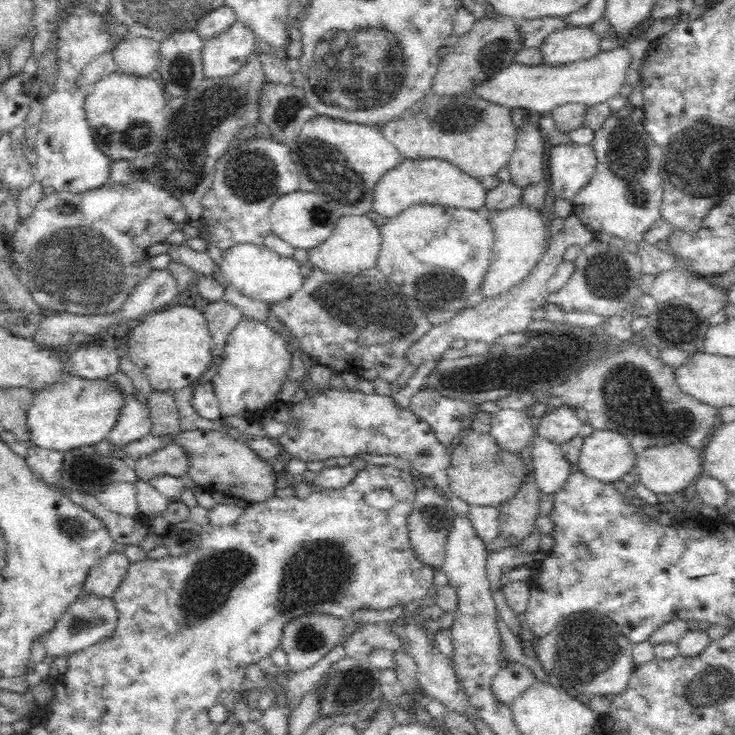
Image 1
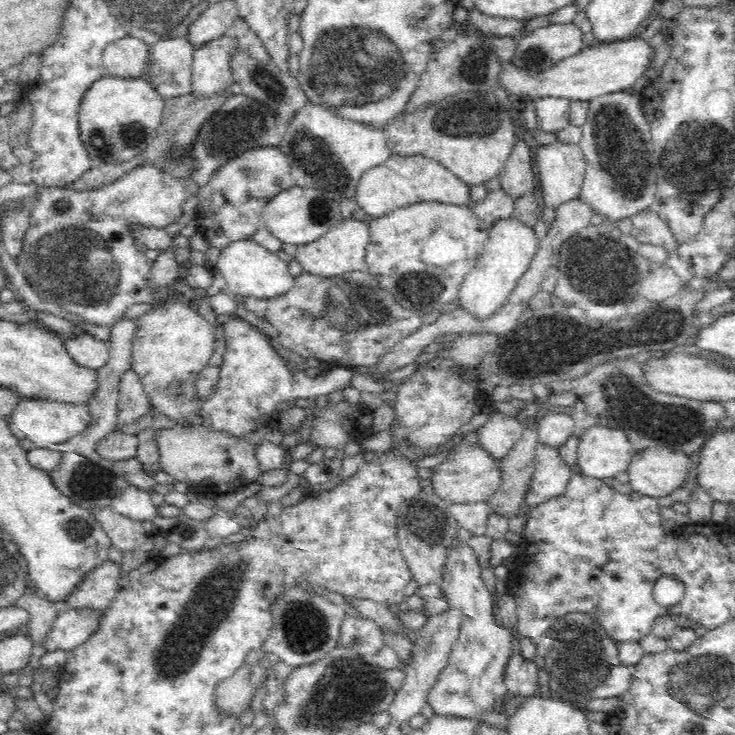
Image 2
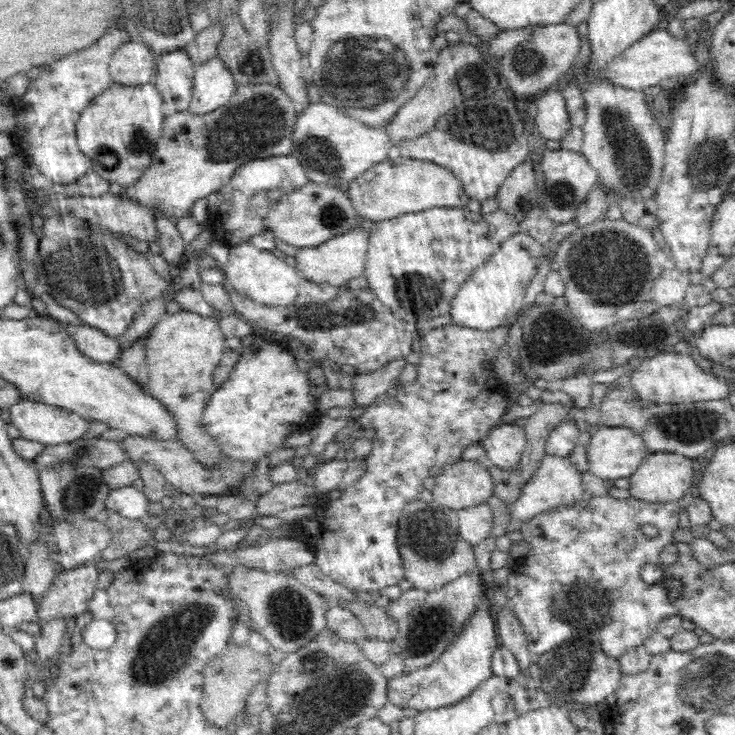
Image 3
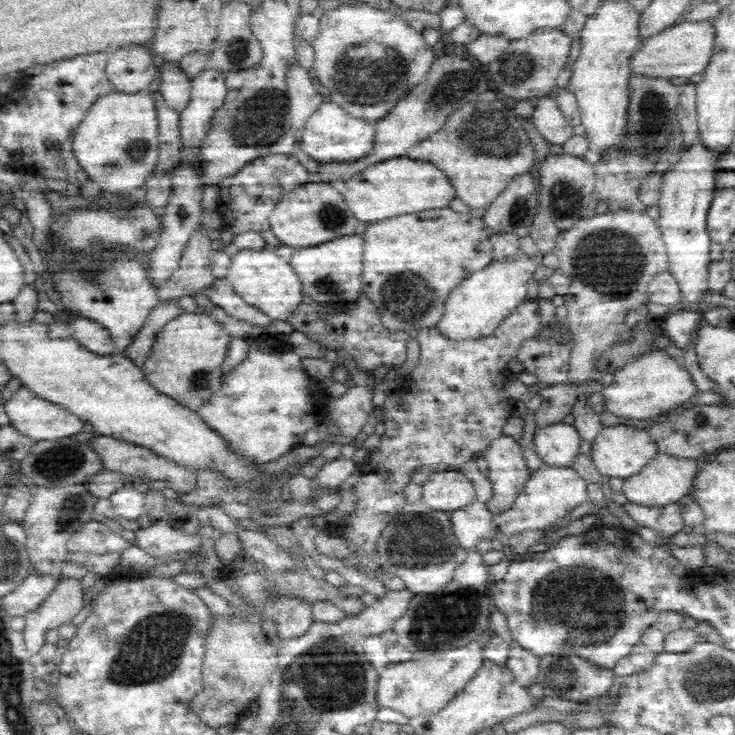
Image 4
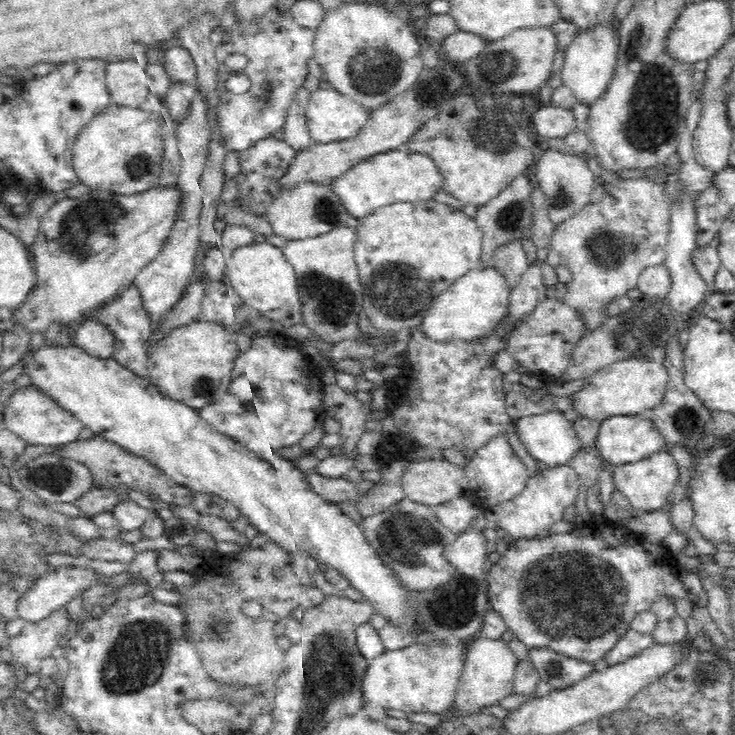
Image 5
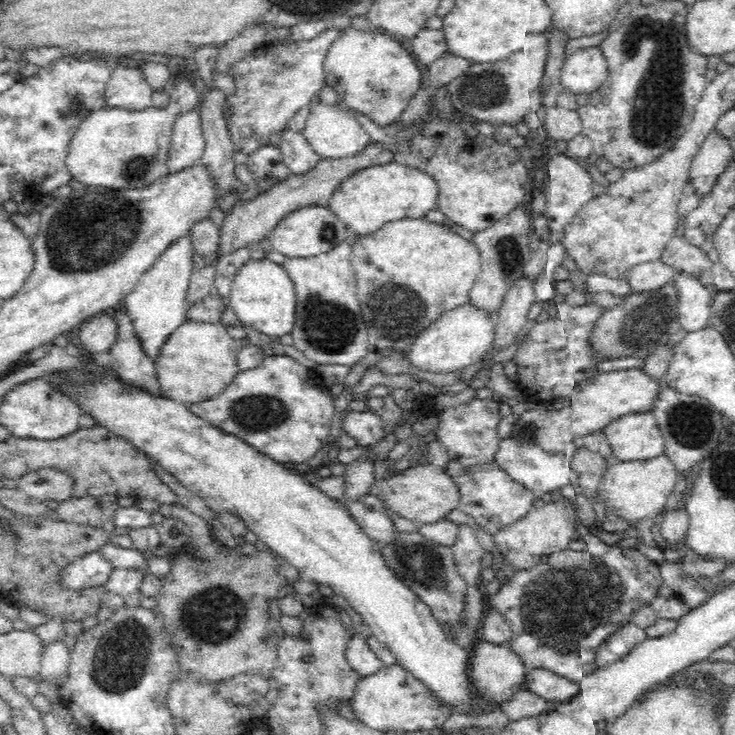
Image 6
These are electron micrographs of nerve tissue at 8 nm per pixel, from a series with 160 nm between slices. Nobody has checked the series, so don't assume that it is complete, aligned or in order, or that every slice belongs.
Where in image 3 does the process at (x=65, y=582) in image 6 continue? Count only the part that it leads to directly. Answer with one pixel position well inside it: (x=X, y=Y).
(x=9, y=614)

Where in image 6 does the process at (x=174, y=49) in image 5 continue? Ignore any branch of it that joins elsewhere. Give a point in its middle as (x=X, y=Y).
(x=117, y=148)

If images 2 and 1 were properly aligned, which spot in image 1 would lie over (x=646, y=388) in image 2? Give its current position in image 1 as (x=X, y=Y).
(x=653, y=391)

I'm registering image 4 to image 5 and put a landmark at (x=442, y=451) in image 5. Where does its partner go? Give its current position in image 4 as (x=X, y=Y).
(x=444, y=460)

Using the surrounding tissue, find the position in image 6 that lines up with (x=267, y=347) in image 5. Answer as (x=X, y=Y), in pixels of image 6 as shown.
(x=270, y=364)

